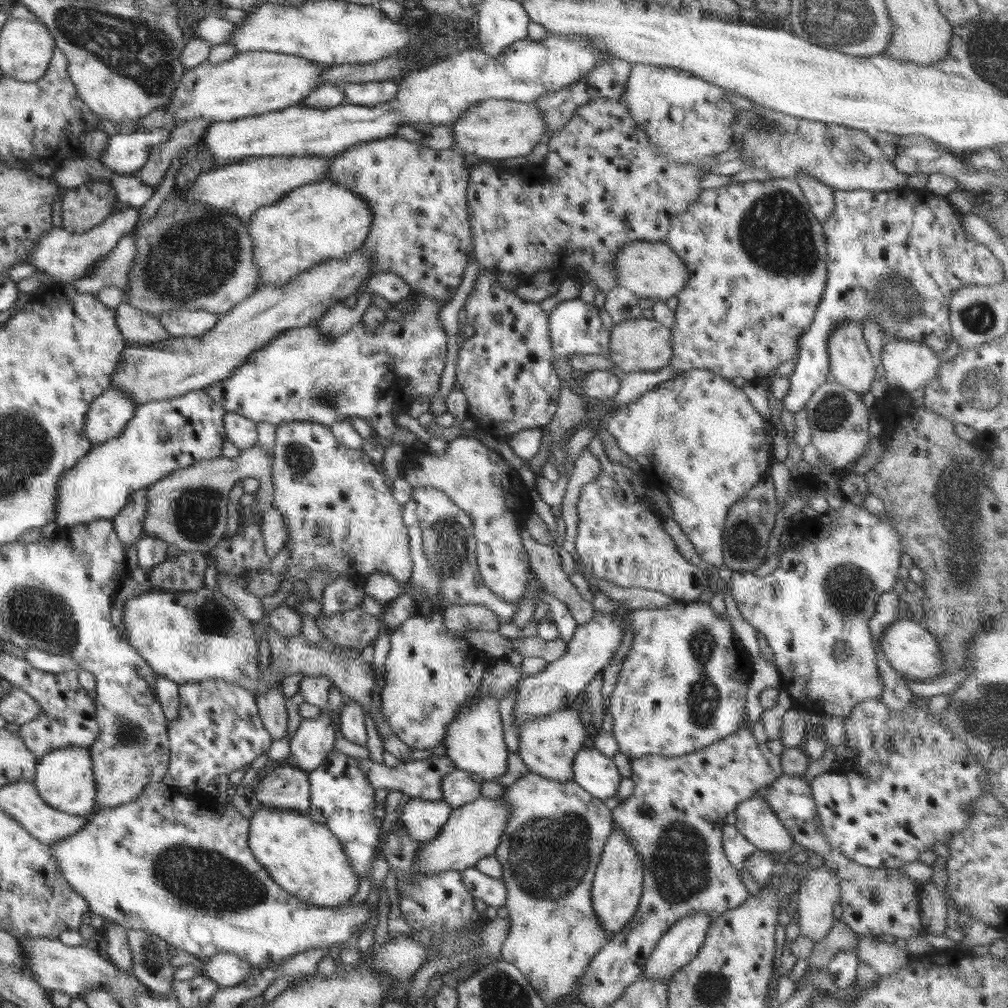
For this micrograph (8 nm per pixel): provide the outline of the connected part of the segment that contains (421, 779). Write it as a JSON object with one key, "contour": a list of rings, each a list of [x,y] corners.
{"contour":[[[447,755],[422,760],[408,760],[405,763],[392,763],[391,761],[387,763],[376,763],[369,758],[361,759],[359,768],[364,771],[370,784],[375,789],[388,788],[389,790],[399,790],[412,798],[416,797],[417,799],[431,801],[442,800],[441,786],[443,776],[456,769],[455,764]]]}

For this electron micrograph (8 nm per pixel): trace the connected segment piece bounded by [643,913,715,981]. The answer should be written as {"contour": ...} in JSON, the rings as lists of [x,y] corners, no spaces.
{"contour":[[[708,913],[692,914],[686,919],[681,919],[672,925],[667,933],[658,941],[654,950],[648,955],[646,966],[644,966],[643,976],[652,981],[664,981],[672,979],[672,976],[683,968],[696,956],[705,939],[708,927],[715,920],[714,915]]]}

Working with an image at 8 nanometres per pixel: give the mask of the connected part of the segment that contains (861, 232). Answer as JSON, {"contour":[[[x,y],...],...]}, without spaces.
{"contour":[[[902,186],[896,187],[895,189],[889,191],[871,191],[864,189],[838,190],[837,188],[832,188],[832,190],[834,193],[834,210],[828,217],[828,220],[823,223],[825,247],[827,250],[827,257],[825,260],[827,266],[827,281],[824,292],[822,293],[822,298],[818,303],[818,308],[816,309],[812,324],[810,325],[810,328],[808,328],[808,330],[805,331],[805,333],[800,337],[798,364],[794,369],[794,372],[792,372],[792,375],[789,377],[790,387],[788,394],[786,398],[782,400],[784,409],[792,413],[798,412],[800,409],[805,408],[808,400],[812,398],[812,394],[815,394],[816,390],[822,386],[822,384],[827,382],[826,377],[830,372],[830,357],[828,357],[827,351],[827,338],[840,323],[843,323],[844,321],[856,321],[861,326],[861,322],[865,319],[865,316],[874,315],[888,338],[896,337],[899,339],[908,339],[921,342],[922,344],[929,346],[934,353],[941,354],[942,351],[944,351],[950,344],[950,340],[953,339],[953,336],[951,335],[951,324],[949,321],[949,304],[954,291],[965,286],[993,285],[1006,280],[1000,261],[992,255],[990,249],[966,235],[960,223],[961,212],[958,211],[958,208],[955,209],[957,205],[952,198],[949,199],[945,196],[938,196],[926,189],[905,189]]]}

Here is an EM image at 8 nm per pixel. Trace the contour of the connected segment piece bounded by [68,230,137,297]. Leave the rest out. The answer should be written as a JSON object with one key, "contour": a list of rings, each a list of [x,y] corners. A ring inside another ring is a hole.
{"contour":[[[132,230],[132,232],[120,237],[118,244],[107,254],[107,257],[100,259],[93,266],[93,269],[89,270],[87,275],[72,281],[68,285],[71,285],[76,292],[94,295],[99,294],[103,288],[115,286],[116,288],[121,288],[125,293],[124,297],[126,297],[127,288],[129,288],[127,285],[129,284],[129,270],[135,264],[135,258],[137,258],[137,244],[135,242],[134,230]]]}

